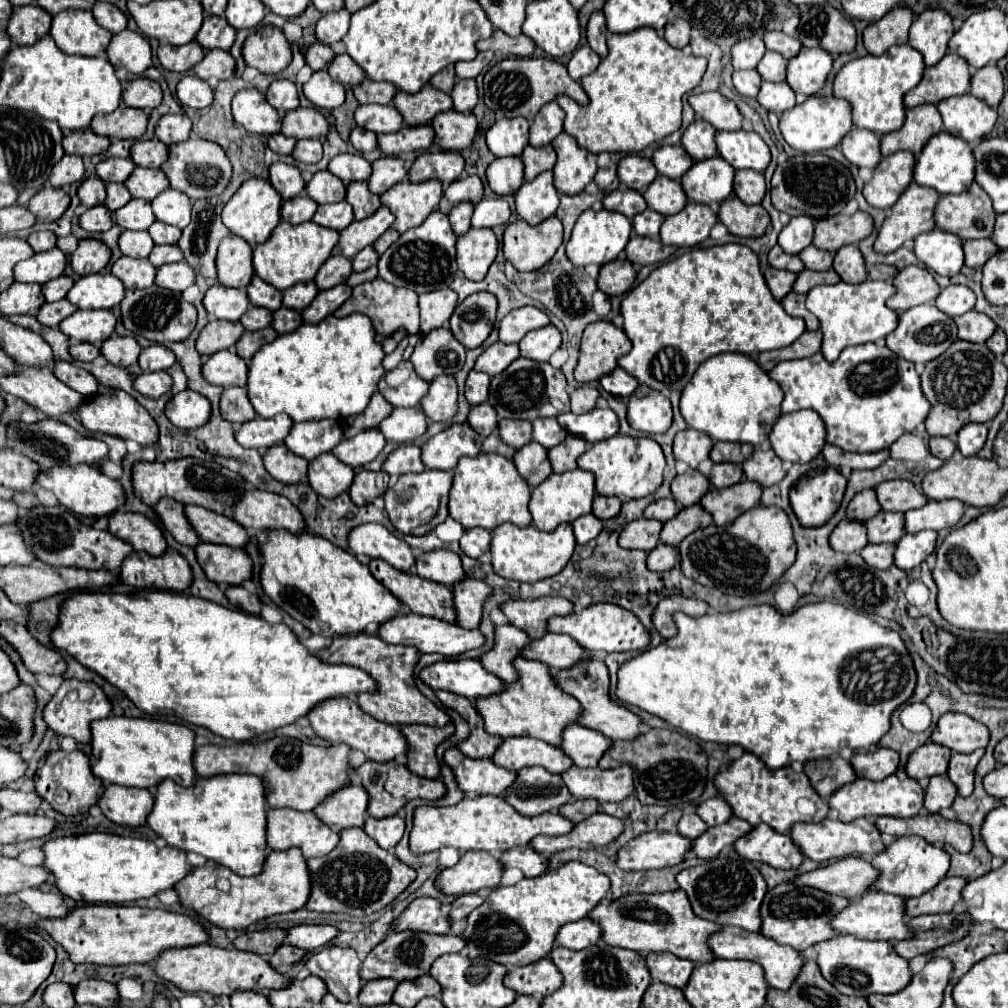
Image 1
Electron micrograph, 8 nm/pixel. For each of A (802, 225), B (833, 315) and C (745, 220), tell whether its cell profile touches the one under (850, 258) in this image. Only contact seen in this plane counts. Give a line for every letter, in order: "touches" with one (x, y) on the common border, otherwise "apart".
A: apart
B: touches (852, 283)
C: apart

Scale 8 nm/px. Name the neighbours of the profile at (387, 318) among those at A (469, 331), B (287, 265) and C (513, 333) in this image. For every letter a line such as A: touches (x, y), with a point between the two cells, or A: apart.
A: apart
B: apart
C: apart

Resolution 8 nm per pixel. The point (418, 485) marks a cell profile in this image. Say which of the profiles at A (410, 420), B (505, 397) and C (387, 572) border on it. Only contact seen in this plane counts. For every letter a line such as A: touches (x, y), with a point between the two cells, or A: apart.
A: apart
B: apart
C: apart

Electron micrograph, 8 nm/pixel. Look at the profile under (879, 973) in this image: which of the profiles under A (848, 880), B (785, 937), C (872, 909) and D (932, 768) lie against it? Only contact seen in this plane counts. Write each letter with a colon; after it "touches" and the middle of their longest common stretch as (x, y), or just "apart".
A: apart
B: touches (825, 939)
C: touches (863, 938)
D: apart

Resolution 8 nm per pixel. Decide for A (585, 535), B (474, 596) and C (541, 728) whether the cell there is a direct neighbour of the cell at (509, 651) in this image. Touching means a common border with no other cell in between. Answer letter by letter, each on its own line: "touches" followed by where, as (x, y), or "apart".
A: apart
B: apart
C: touches (514, 670)

